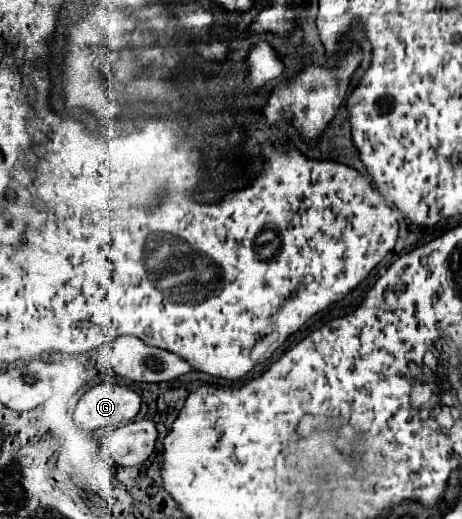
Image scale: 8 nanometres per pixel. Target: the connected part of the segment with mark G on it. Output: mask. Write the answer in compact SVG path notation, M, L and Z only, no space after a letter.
M101 382L87 390L75 408L75 424L83 430L117 428L131 422L141 406L141 396L127 386Z

